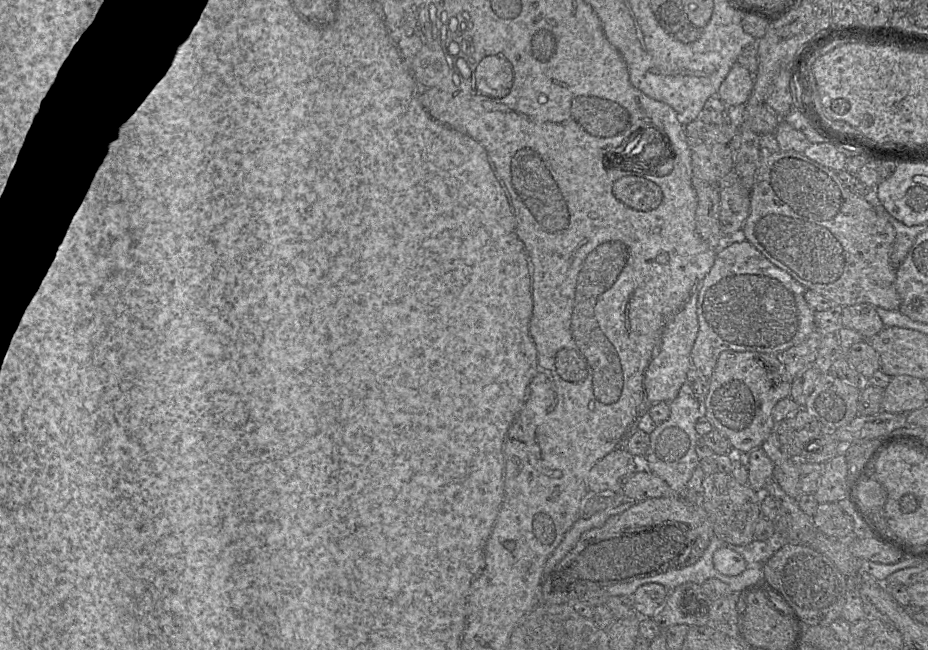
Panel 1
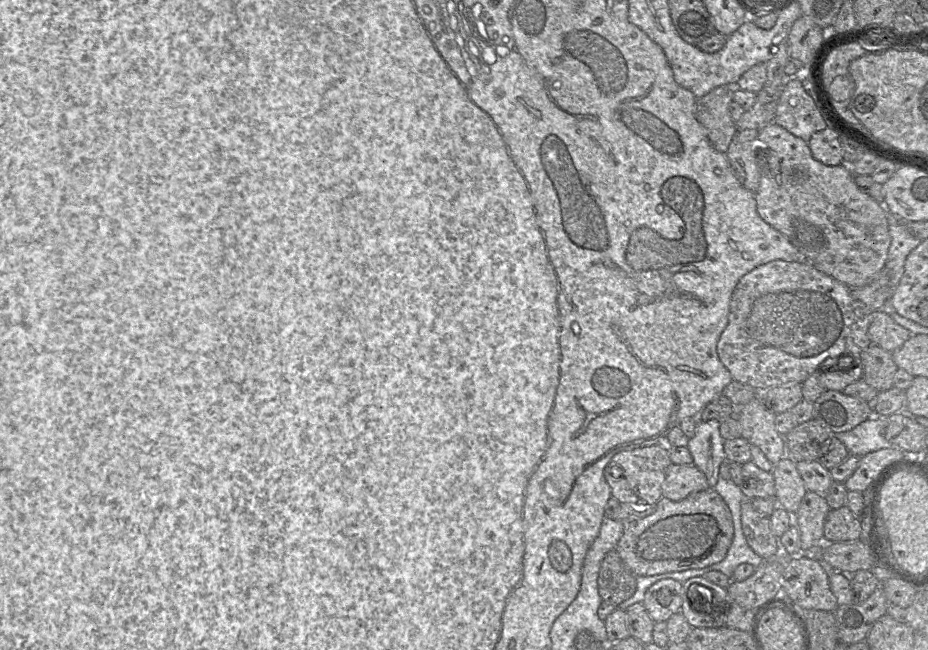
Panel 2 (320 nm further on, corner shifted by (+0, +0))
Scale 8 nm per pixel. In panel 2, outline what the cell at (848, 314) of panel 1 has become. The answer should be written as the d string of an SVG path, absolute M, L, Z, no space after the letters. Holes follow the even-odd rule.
M873 311L870 314L868 336L871 344L877 345L888 352L901 347L912 334L898 325L887 313Z

